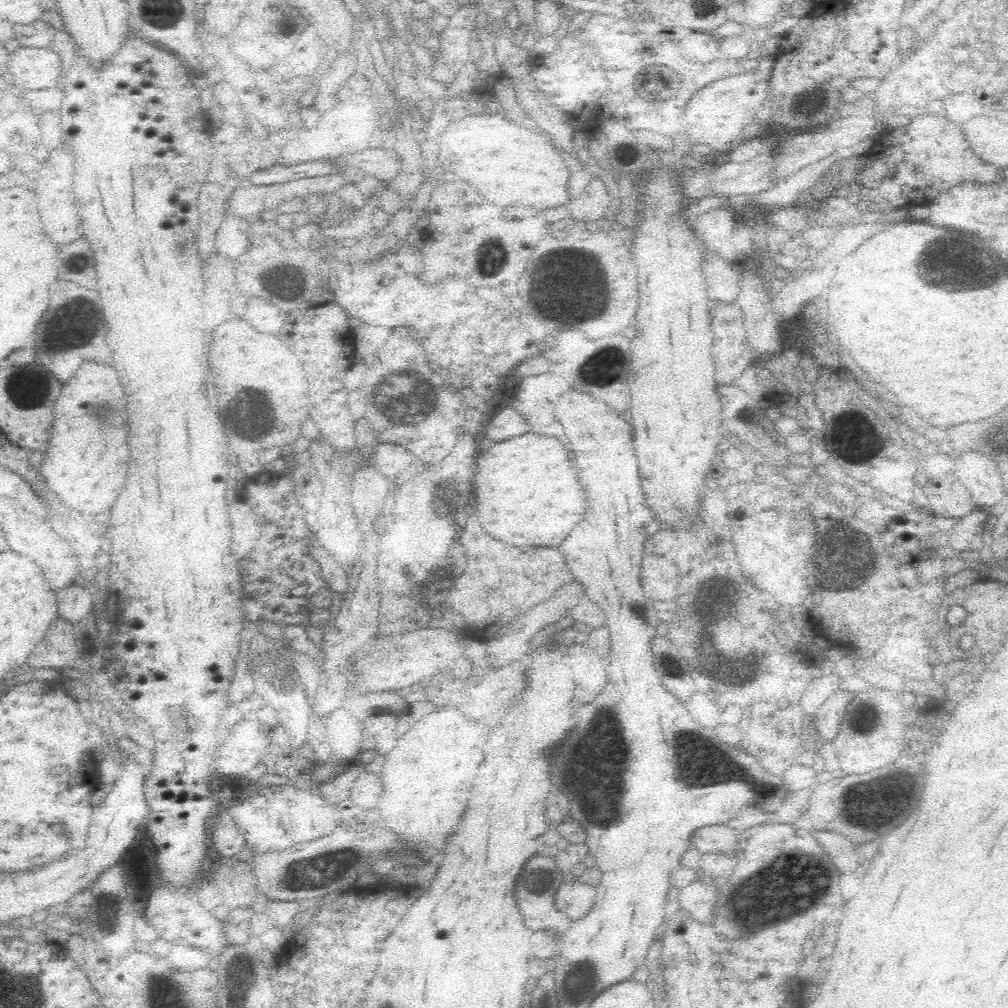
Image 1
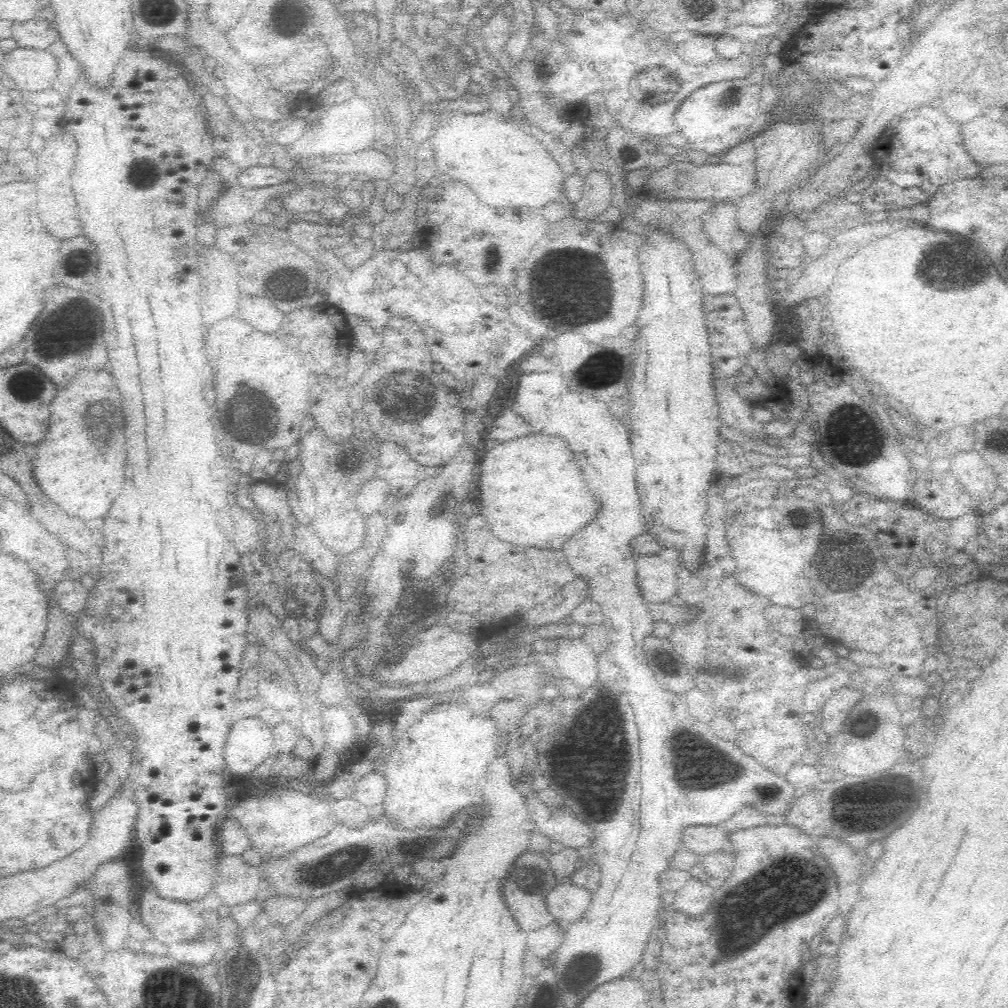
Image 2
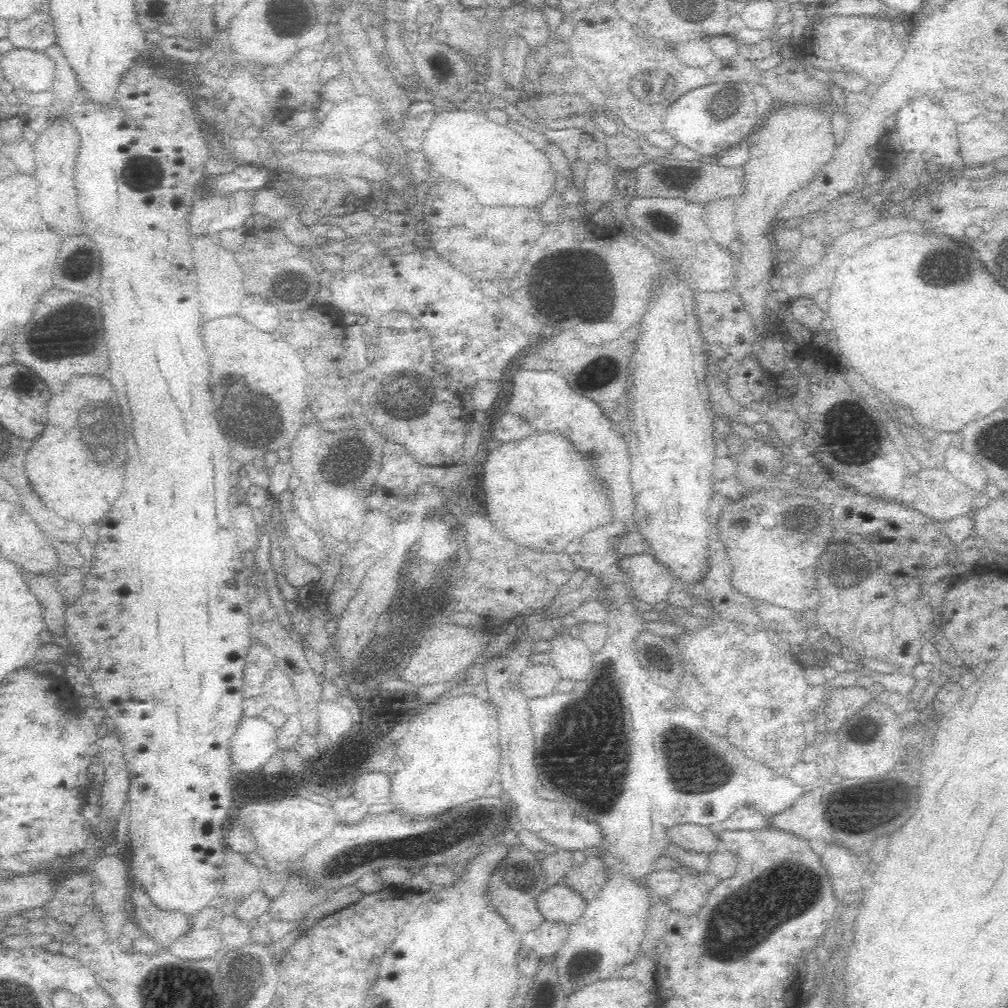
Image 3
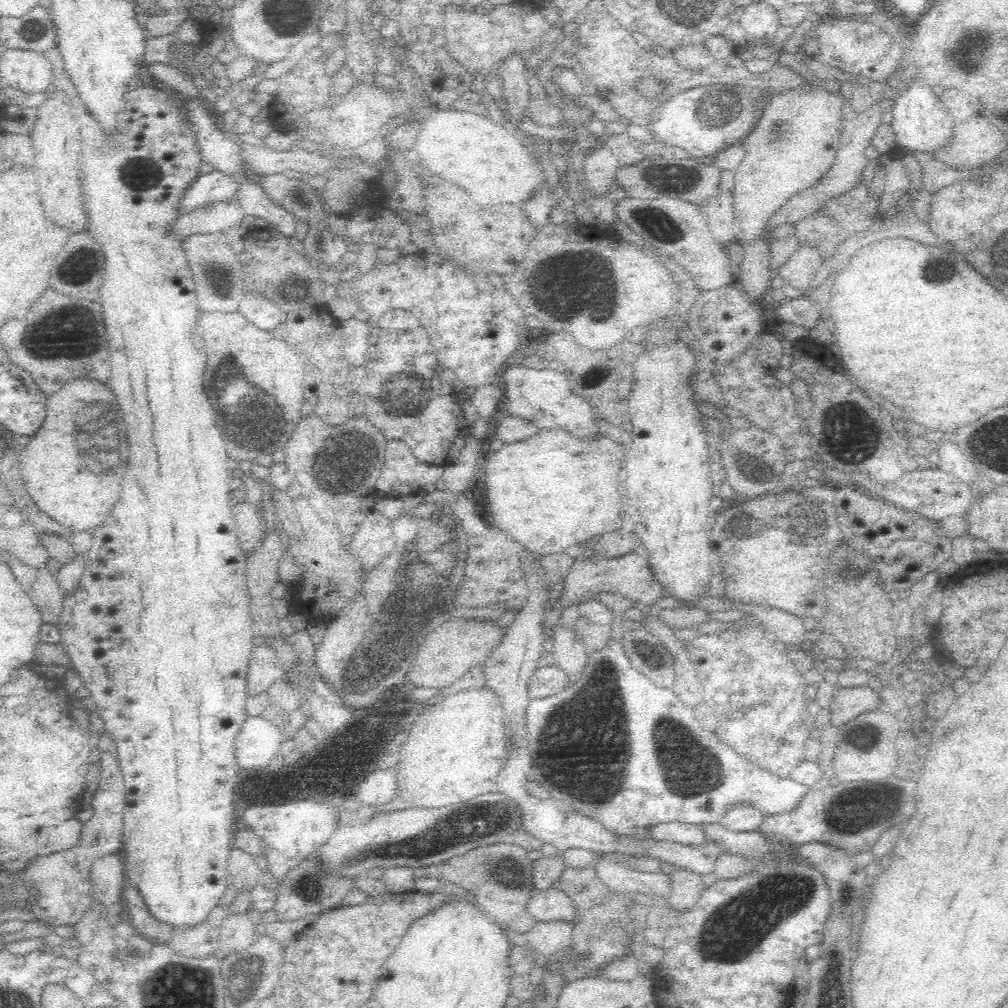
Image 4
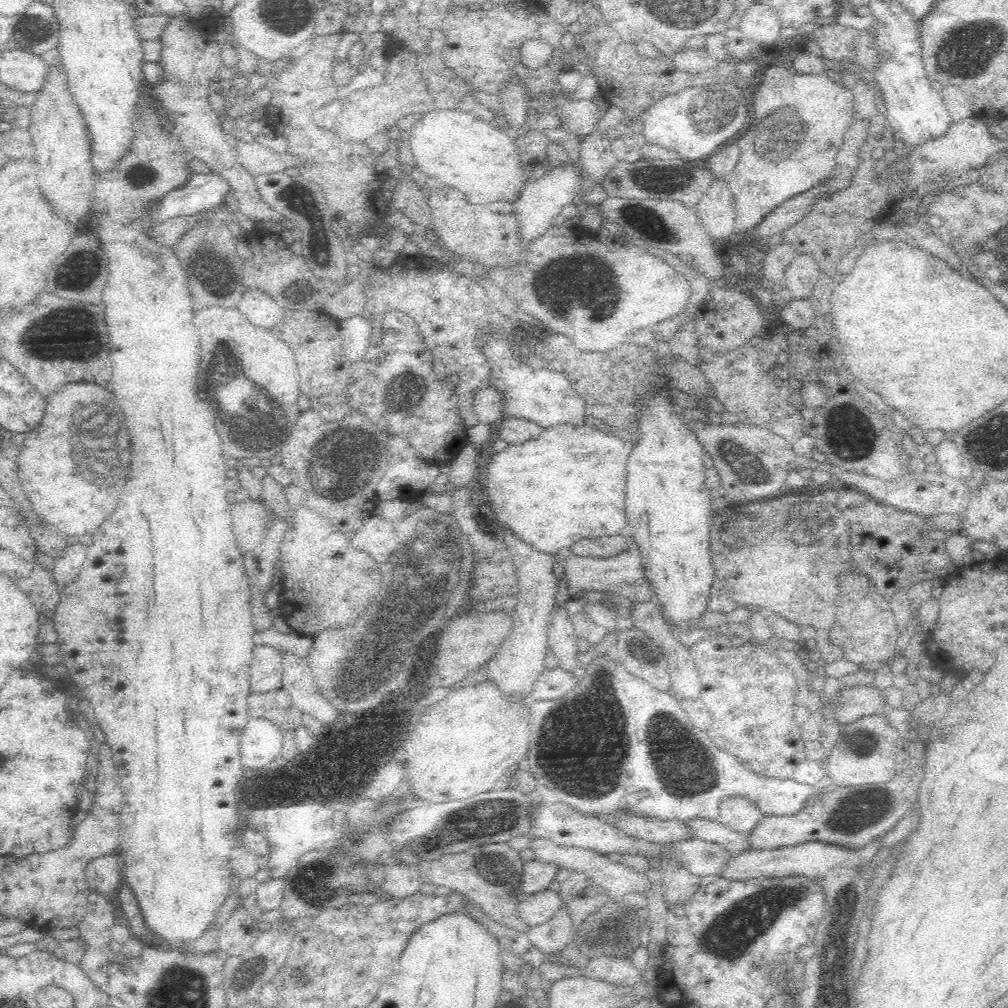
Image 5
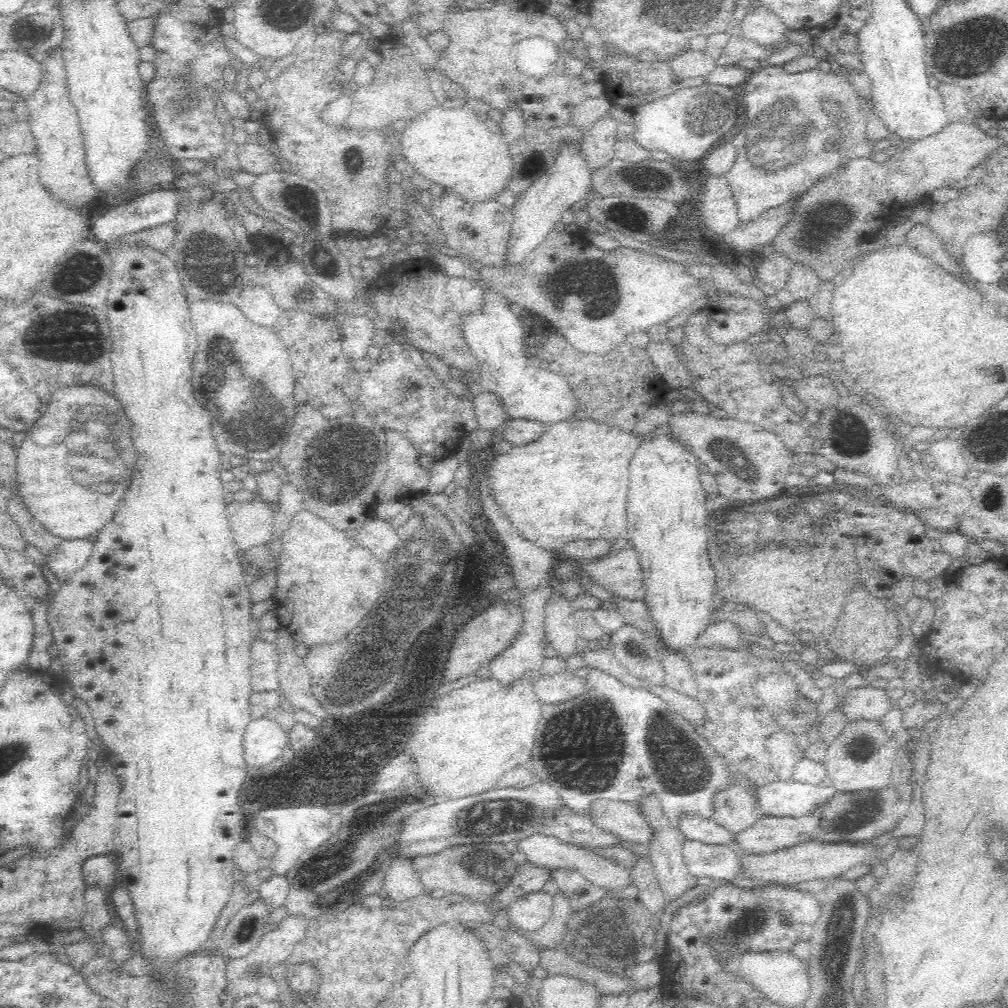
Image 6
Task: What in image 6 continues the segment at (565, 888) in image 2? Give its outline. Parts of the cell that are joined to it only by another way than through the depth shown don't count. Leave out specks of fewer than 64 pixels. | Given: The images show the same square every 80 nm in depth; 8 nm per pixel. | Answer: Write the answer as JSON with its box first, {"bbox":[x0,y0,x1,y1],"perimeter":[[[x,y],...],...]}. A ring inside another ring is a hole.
{"bbox":[509,890,555,933],"perimeter":[[[543,890],[515,900],[509,908],[513,926],[521,933],[542,928],[554,910],[554,904],[555,896]]]}

